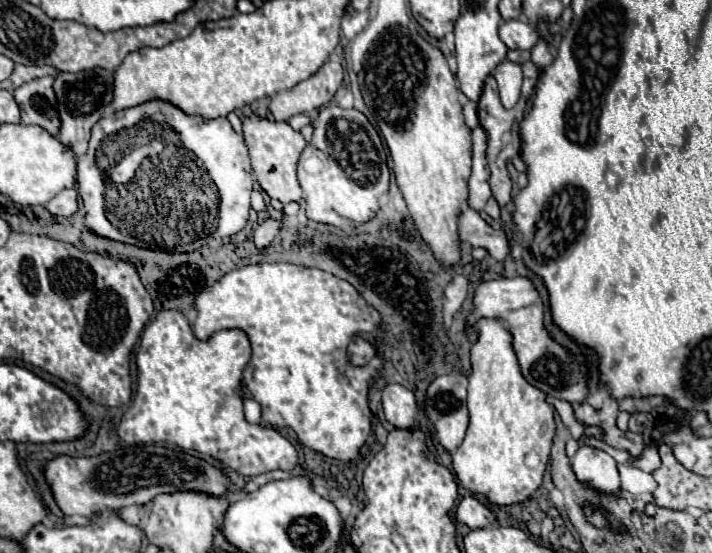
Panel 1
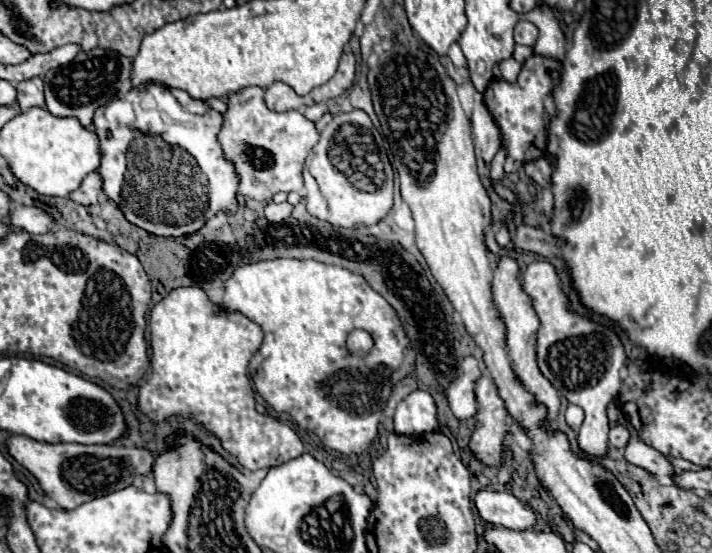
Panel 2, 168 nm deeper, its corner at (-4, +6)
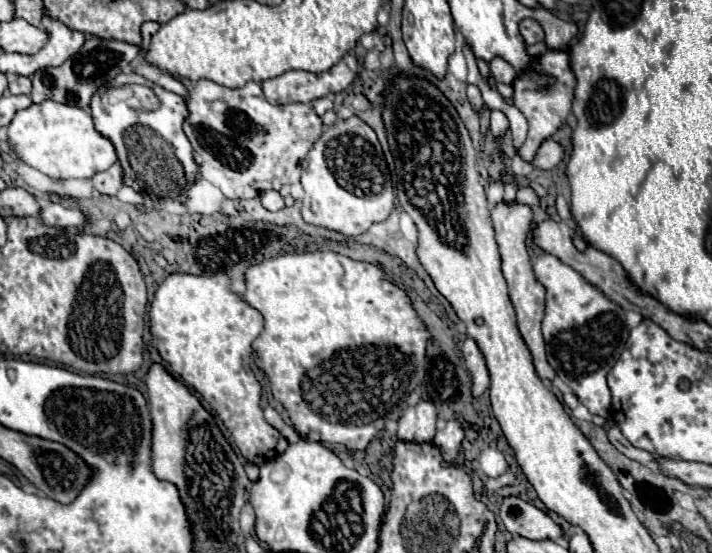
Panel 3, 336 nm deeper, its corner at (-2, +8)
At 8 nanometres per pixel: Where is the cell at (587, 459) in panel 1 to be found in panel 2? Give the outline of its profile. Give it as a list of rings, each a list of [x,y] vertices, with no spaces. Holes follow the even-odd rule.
[[[547,260],[531,262],[523,272],[523,288],[533,298],[533,308],[541,320],[537,332],[537,360],[543,376],[571,402],[585,410],[585,420],[579,428],[579,446],[587,454],[607,454],[607,404],[615,400],[621,388],[619,370],[625,364],[625,348],[617,334],[617,326],[599,324],[569,308],[569,300],[561,290],[557,270]]]

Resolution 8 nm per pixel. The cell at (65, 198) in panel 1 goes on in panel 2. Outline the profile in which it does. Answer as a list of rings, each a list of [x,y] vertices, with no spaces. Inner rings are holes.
[[[93,172],[91,176],[87,176],[87,180],[71,194],[71,198],[83,206],[89,206],[89,204],[97,204],[99,202],[99,196],[103,194],[103,178],[101,174]]]

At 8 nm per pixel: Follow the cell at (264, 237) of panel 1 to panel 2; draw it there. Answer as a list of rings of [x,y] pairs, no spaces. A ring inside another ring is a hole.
[[[269,202],[269,204],[265,206],[265,216],[267,216],[267,220],[271,220],[271,222],[283,222],[285,218],[291,216],[291,210],[293,210],[293,206],[291,206],[289,202],[283,202],[283,204]]]

